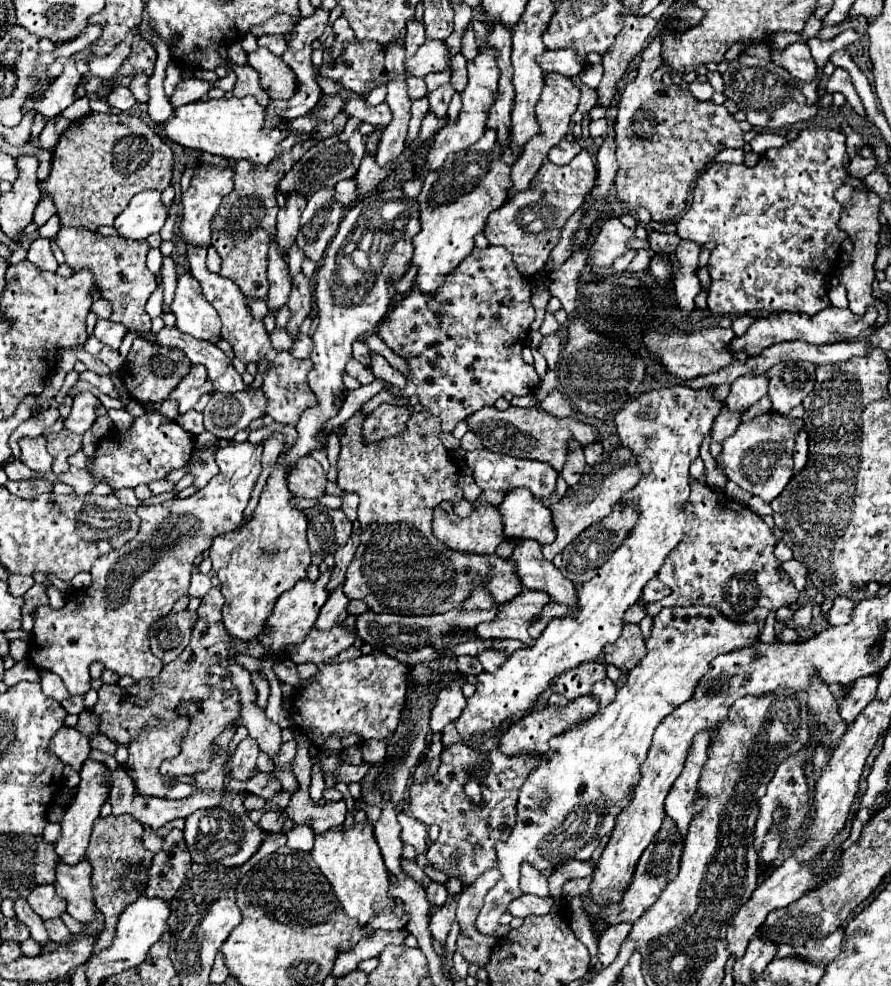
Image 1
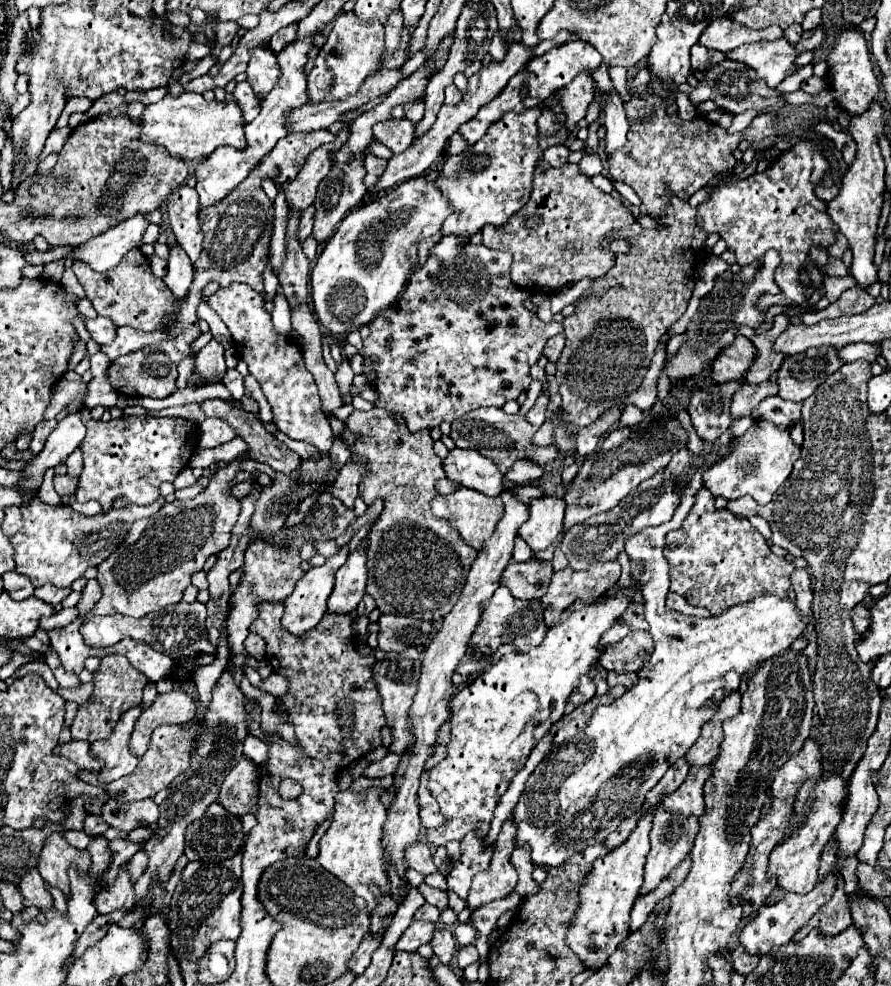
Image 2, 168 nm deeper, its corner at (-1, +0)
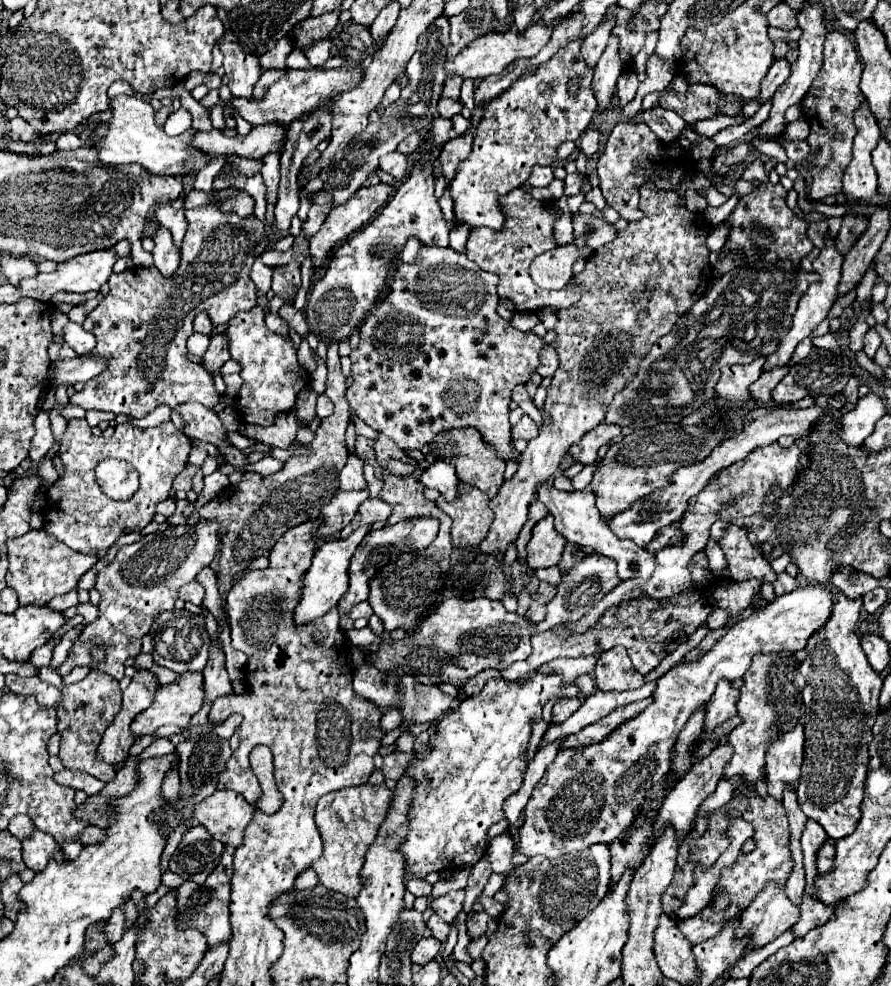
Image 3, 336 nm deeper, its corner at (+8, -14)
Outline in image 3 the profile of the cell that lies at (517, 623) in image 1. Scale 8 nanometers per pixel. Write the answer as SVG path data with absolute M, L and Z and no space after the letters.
M446 596L440 606L436 606L416 628L412 634L408 634L404 640L390 644L380 644L374 654L374 664L380 672L394 672L394 668L402 668L404 674L410 674L420 680L420 684L462 684L476 674L480 674L486 668L504 670L510 664L518 660L526 660L532 652L530 634L528 634L528 622L522 620L518 614L506 612L506 608L500 602L492 602L488 598L474 598L474 600L462 600L456 596Z

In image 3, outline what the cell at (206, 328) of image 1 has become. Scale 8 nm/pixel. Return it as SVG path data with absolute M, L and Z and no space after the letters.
M158 228L156 234L152 236L154 240L154 266L162 272L162 276L172 276L178 268L178 262L180 262L180 250L174 248L174 242L172 242L172 236L170 236L170 230L166 228Z

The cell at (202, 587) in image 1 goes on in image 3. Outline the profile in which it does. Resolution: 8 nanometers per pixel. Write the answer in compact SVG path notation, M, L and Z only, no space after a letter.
M192 580L190 584L184 584L182 588L180 588L180 598L186 602L192 602L192 604L196 604L196 606L200 606L202 604L202 598L204 598L204 588L202 588L202 584L198 582L198 580Z

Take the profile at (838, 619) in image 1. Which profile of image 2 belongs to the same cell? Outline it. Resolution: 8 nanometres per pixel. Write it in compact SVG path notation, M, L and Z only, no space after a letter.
M863 604L855 606L855 608L851 610L851 620L853 620L855 630L857 630L859 634L865 634L865 630L867 630L867 626L869 626L869 610L867 610Z

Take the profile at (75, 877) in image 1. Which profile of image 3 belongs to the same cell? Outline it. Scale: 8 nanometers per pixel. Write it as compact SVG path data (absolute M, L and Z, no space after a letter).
M34 830L32 836L22 840L22 858L28 868L32 868L34 872L42 872L50 858L62 858L62 854L50 834Z

